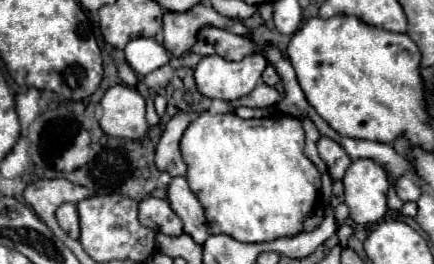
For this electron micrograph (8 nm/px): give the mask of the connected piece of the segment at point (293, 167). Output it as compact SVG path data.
M201 112L187 126L187 130L185 130L183 138L181 138L181 154L183 154L183 160L187 164L187 182L189 182L189 188L197 196L197 200L201 202L201 206L205 210L211 234L227 234L227 236L231 236L231 238L235 238L239 242L269 242L269 240L275 240L275 238L281 238L281 236L295 236L295 234L299 234L303 230L303 218L307 216L307 212L313 206L314 208L317 206L321 190L321 174L311 164L311 160L307 160L307 156L303 154L303 148L305 148L305 132L303 132L301 120L297 120L293 116L281 116L277 120L273 120L273 118L243 120L243 118L237 118L233 112L227 112L227 114Z

